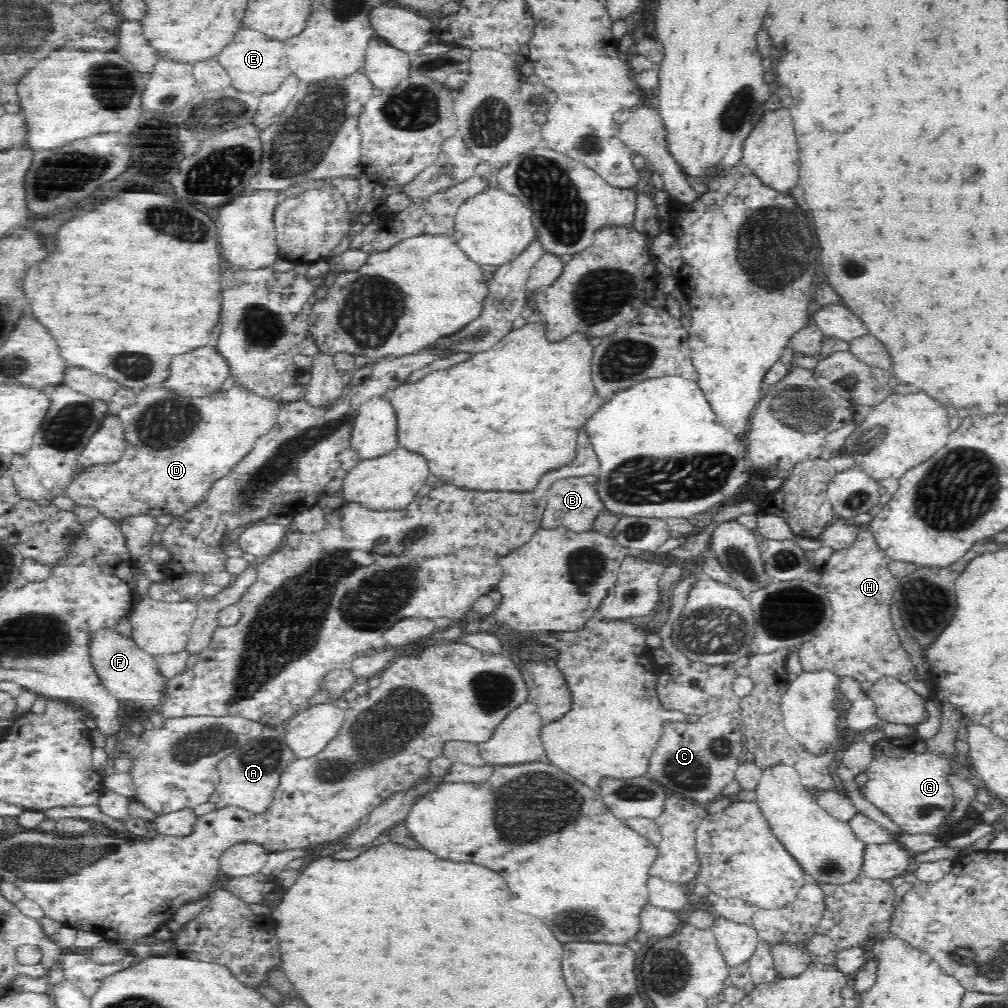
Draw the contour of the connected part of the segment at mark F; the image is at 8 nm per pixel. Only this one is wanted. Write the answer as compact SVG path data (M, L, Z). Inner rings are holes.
M100 628L90 634L88 656L93 671L108 694L122 703L132 700L146 704L150 710L159 708L170 680L160 676L152 655L138 647L131 637L116 632L114 628Z

